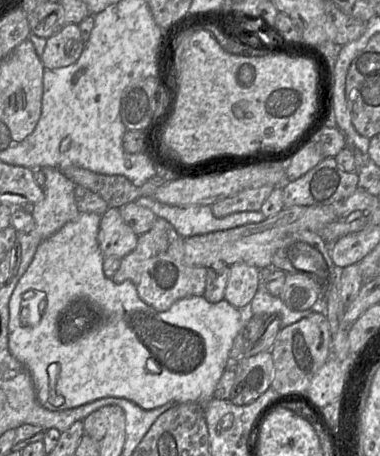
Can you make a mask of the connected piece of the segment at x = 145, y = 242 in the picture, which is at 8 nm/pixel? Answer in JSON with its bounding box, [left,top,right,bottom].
[111,218,207,312]

